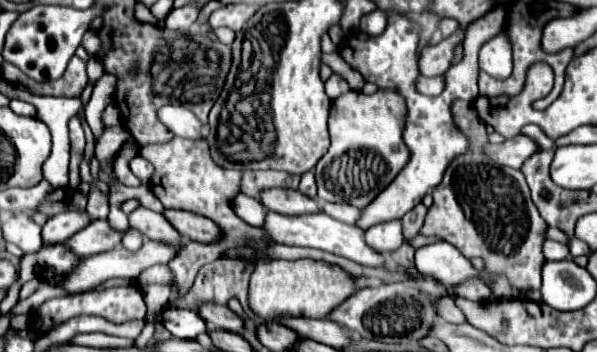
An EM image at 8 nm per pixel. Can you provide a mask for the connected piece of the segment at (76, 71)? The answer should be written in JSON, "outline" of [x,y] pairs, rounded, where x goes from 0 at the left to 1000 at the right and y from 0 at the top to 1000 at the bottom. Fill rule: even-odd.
{"outline":[[[124,156],[114,179],[111,207],[94,230],[77,230],[77,270],[97,276],[134,276],[137,253],[144,247],[144,179]]]}

